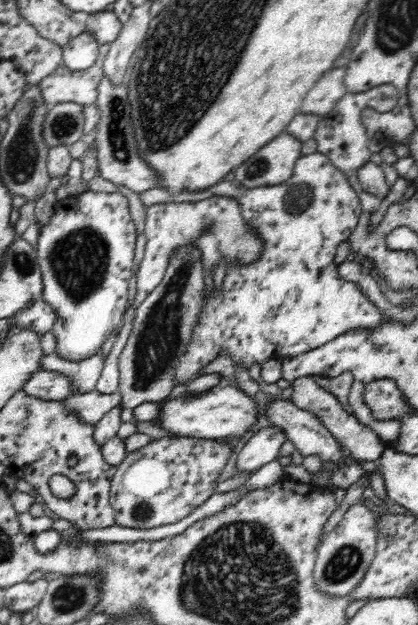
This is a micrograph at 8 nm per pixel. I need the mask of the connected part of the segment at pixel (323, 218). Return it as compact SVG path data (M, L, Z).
M315 151L311 152L311 155L299 156L299 159L295 162L293 173L287 181L269 187L245 189L238 202L241 206L245 222L257 228L257 230L261 232L261 236L263 236L263 255L259 257L259 261L255 261L255 263L251 263L251 265L247 265L247 267L238 267L238 263L231 263L231 265L227 266L226 276L224 277L220 294L217 297L214 295L214 298L209 303L206 301L203 303L203 309L201 309L201 315L199 315L199 321L197 321L195 335L193 335L193 339L191 339L191 345L187 347L187 353L183 355L183 359L181 359L179 365L177 365L176 371L178 379L176 383L187 380L191 380L192 382L194 379L197 379L198 376L196 376L196 374L200 370L199 368L207 365L221 349L224 349L226 353L231 355L233 363L234 361L240 361L240 363L244 363L244 367L248 369L253 361L262 364L262 361L266 362L269 358L281 359L296 356L325 345L325 343L333 341L333 339L339 337L339 335L347 335L347 333L353 333L353 331L375 331L375 329L381 327L383 321L387 319L383 311L360 290L358 284L337 277L337 265L332 262L333 256L335 255L337 247L341 245L341 242L345 242L345 239L352 234L351 230L355 227L363 209L357 194L351 189L347 175L337 169L337 167L334 167L326 155Z

